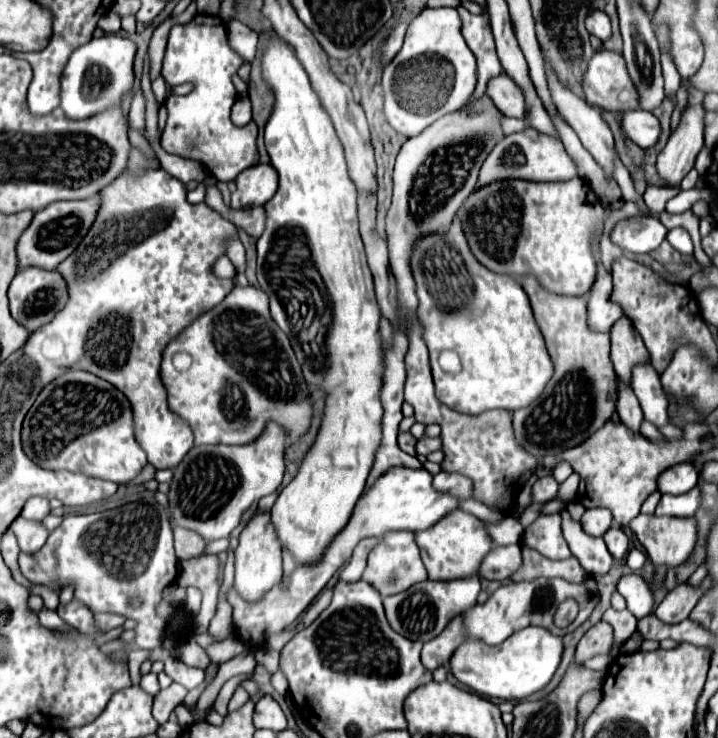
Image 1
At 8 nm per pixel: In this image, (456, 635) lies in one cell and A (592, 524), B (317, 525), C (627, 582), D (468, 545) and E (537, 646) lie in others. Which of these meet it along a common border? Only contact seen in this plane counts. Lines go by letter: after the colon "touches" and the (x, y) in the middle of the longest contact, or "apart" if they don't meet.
A: apart
B: apart
C: apart
D: apart
E: touches (454, 651)

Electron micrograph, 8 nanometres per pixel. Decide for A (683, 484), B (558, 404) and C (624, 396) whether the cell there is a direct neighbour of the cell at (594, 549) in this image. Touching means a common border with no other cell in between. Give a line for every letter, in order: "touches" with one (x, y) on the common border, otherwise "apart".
A: apart
B: apart
C: apart

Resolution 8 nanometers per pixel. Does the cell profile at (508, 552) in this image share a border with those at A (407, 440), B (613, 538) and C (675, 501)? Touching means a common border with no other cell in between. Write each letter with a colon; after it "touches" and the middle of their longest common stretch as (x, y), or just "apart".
A: apart
B: apart
C: apart

